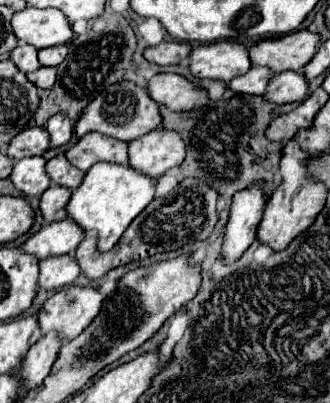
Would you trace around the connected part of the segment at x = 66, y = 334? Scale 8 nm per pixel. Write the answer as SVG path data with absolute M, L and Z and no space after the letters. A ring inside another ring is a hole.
M66 286L50 296L38 312L42 334L56 330L64 342L76 338L100 314L106 296L92 286Z

